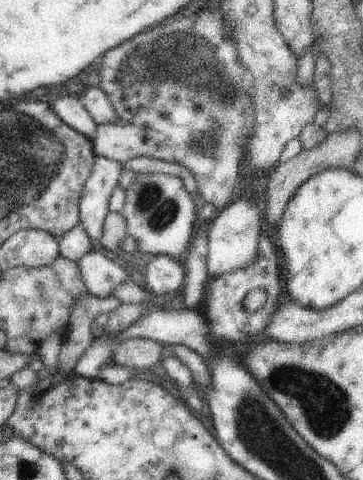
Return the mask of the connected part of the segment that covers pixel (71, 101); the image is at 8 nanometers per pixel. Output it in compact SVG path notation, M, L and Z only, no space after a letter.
M65 95L57 99L54 106L51 108L55 114L74 128L77 132L84 134L90 140L96 138L97 123L91 118L91 115L84 109L82 100L78 96Z

